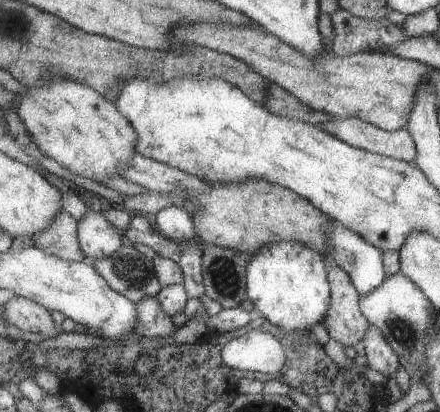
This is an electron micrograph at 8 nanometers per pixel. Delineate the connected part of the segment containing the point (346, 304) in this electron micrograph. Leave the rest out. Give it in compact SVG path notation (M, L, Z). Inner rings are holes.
M331 264L328 268L331 289L331 309L323 325L331 339L344 347L364 341L370 330L370 320L362 312L360 295L354 280L343 268Z

